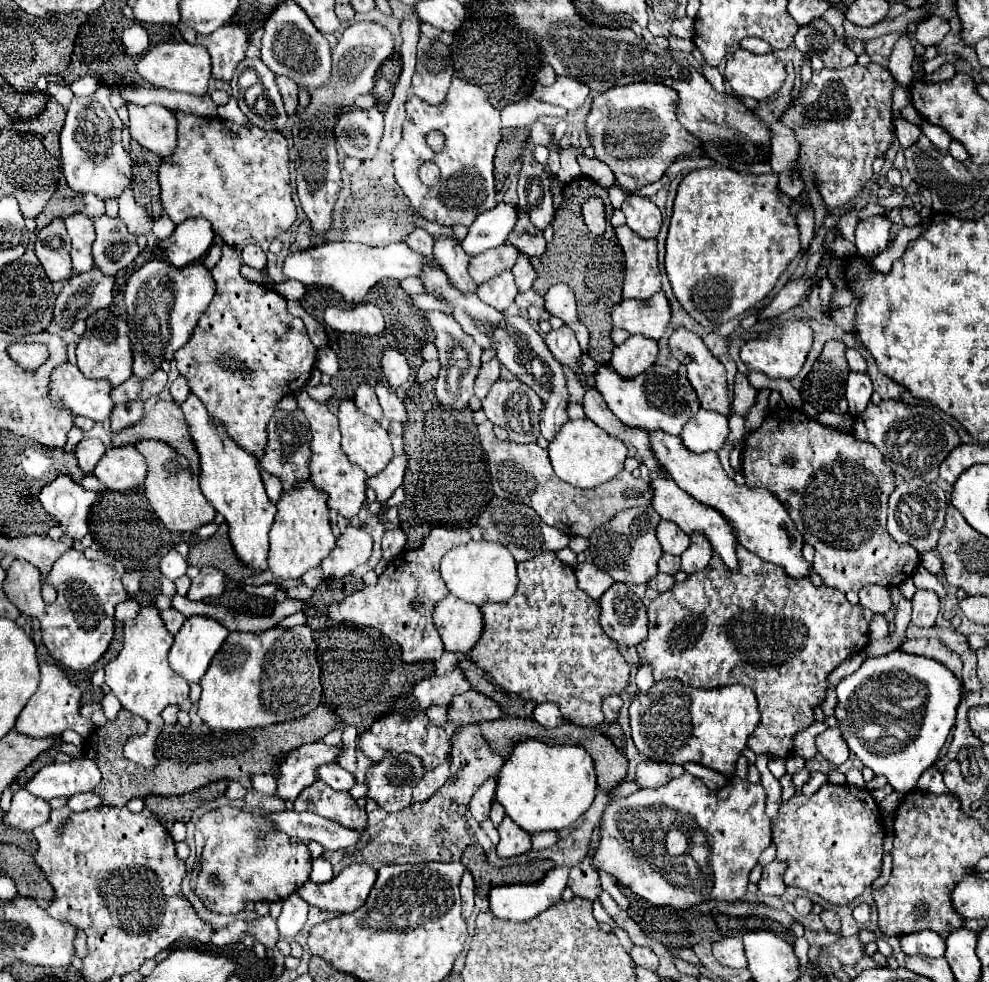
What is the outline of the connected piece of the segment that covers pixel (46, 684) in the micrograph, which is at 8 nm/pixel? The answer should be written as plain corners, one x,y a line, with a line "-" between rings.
41,664
39,690
35,692
35,696
31,696
31,700
19,714
19,718
15,722
15,730
25,736
33,736
33,738
61,736
61,732
65,732
69,728
81,736
89,736
95,726
91,720
81,718
79,708
81,708
81,690
67,680
67,676
63,674
61,668
57,668
53,664

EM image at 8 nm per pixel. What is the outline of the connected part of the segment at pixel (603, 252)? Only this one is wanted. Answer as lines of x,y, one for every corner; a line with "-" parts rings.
587,176
577,178
563,186
563,204
553,220
553,230
555,230
553,240
547,244
547,250
541,258
531,258
531,266
537,274
533,290
539,296
545,296
551,284
559,284
559,282
569,284
577,296
579,320
589,330
589,356
597,364
609,364
615,346
609,338
609,332
613,328
611,308
623,300
621,288
623,288
625,260
617,236
609,224
603,236
593,236
589,228
585,228
585,222
581,220
581,204
585,204
589,196
601,196
603,202
609,202
607,192

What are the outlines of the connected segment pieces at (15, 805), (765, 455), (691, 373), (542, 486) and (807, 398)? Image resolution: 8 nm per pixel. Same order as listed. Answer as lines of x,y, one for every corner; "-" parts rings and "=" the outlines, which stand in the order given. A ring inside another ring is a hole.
21,788
19,792
13,794
11,808
5,814
3,822
9,828
19,828
19,830
31,832
33,828
37,828
49,820
49,812
51,812
51,808
43,798
37,798
=
775,408
765,416
765,422
745,436
743,444
743,476
749,488
767,488
787,508
803,540
815,548
813,572
831,588
849,592
859,590
865,584
899,586
919,566
919,552
909,544
895,542
887,532
887,502
895,488
895,476
883,462
881,452
869,444
859,442
851,434
837,428
821,426
813,418
805,418
795,408
-
785,458
793,458
795,466
787,466
=
679,326
669,336
669,350
671,350
671,356
675,356
679,360
679,364
683,364
687,368
687,378
689,378
691,386
695,388
701,406
709,408
709,410
717,410
717,412
729,416
731,410
729,410
729,400
727,400
725,366
711,354
711,350
705,346
701,336
687,330
685,326
=
489,420
479,424
477,432
479,432
481,446
487,454
487,466
489,466
493,492
499,498
507,498
507,500
515,500
515,502
523,502
531,506
533,510
537,510
537,514
543,518
545,524
559,528
567,536
589,538
595,528
599,528
601,524
607,524
621,510
651,504
649,484
641,478
633,478
631,472
627,470
619,472
613,480
605,482
603,486
597,486
593,490
579,490
555,476
547,450
541,448
539,444
515,444
509,440
499,442
493,436
493,428
=
829,340
813,364
809,376
803,380
801,398
817,412
835,412
845,394
845,380
849,366
845,360
845,344

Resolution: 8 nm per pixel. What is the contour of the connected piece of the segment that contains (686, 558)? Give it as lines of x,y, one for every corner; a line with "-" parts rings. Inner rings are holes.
693,534
691,546
681,554
681,570
685,570
687,574
699,572
701,568
705,568
709,564
709,560
711,560
709,542
701,534

